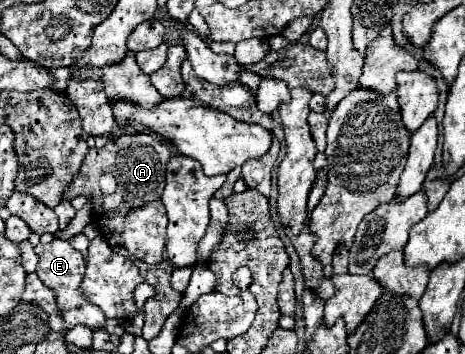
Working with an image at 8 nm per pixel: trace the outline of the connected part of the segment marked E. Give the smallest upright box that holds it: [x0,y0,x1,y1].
[35,239,105,329]

